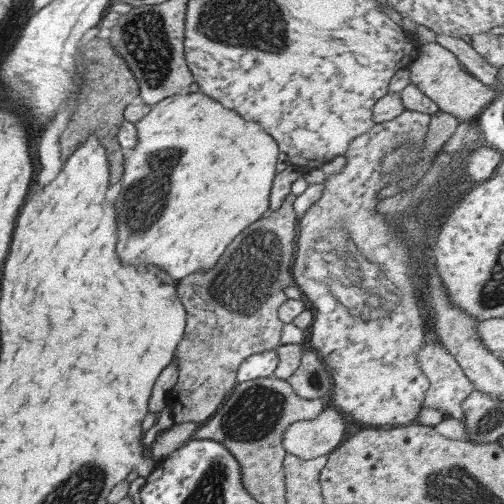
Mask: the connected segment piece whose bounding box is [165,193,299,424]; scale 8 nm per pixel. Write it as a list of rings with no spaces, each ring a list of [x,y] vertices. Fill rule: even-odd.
[[[290,193],[283,198],[282,204],[278,210],[269,210],[262,218],[259,218],[254,224],[250,224],[240,235],[236,236],[234,240],[226,247],[226,250],[221,254],[220,260],[210,269],[210,270],[199,270],[198,274],[194,276],[186,276],[182,278],[177,283],[177,293],[179,299],[182,301],[184,308],[187,312],[187,323],[185,326],[185,331],[183,337],[178,343],[178,348],[176,349],[175,362],[177,362],[178,367],[178,378],[177,383],[167,392],[166,402],[171,408],[172,418],[174,424],[182,424],[186,422],[196,422],[202,424],[209,417],[211,417],[223,404],[223,402],[230,396],[231,392],[234,390],[237,382],[237,370],[239,366],[248,358],[256,352],[264,352],[265,350],[270,350],[278,347],[280,345],[280,333],[284,323],[279,319],[277,310],[281,307],[283,302],[286,302],[287,296],[284,292],[286,287],[295,285],[293,281],[293,276],[291,275],[291,268],[293,266],[296,242],[297,242],[297,227],[299,216],[293,209],[293,202],[295,201],[295,194]]]

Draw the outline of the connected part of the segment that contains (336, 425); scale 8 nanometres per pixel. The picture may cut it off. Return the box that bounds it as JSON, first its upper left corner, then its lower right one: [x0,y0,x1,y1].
[283,405,348,460]

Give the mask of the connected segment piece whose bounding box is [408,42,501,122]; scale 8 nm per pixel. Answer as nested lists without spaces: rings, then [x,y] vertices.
[[[439,43],[418,45],[412,51],[412,62],[409,64],[410,83],[416,85],[422,94],[432,99],[444,112],[455,116],[459,122],[478,117],[479,112],[501,93],[494,86],[487,86],[471,75],[458,58]]]

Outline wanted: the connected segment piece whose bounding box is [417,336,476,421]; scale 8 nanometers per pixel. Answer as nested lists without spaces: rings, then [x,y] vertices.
[[[432,336],[425,341],[423,349],[419,352],[419,367],[430,381],[427,390],[426,400],[423,402],[424,407],[432,407],[439,411],[446,411],[448,418],[465,419],[461,402],[467,399],[472,393],[476,392],[476,387],[470,382],[470,379],[464,374],[462,367],[440,342]]]

